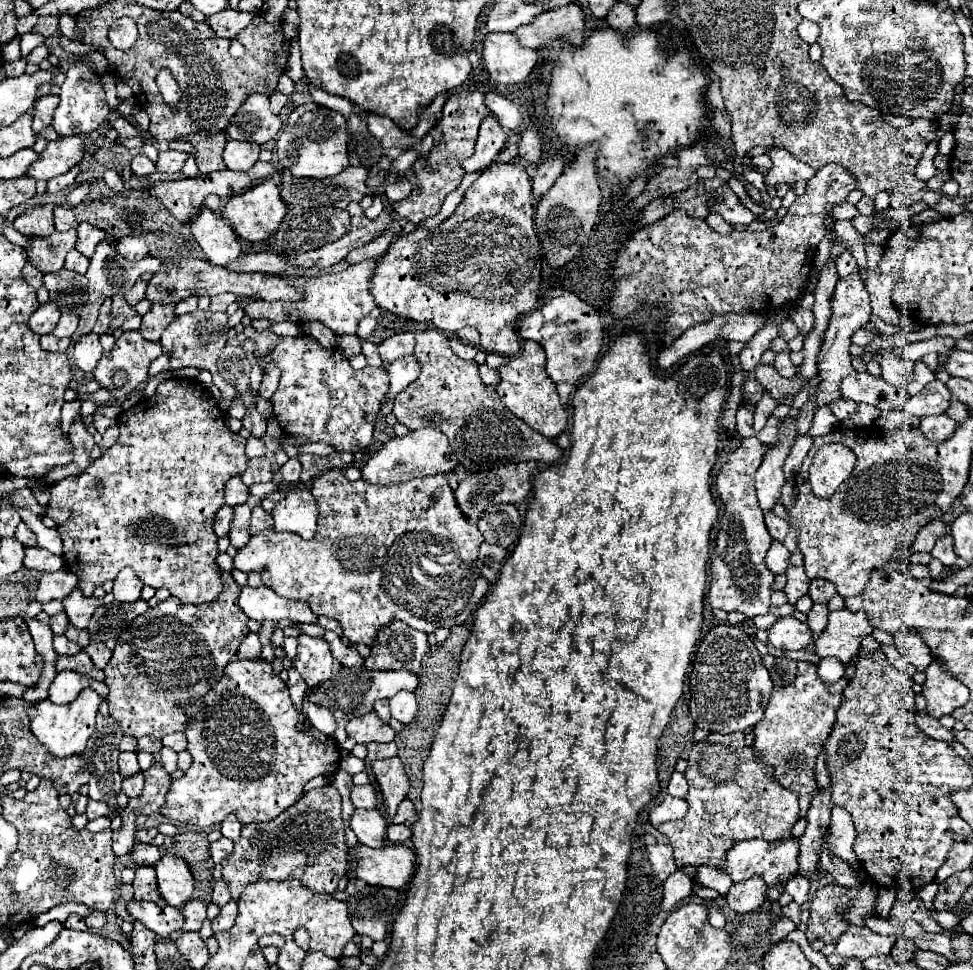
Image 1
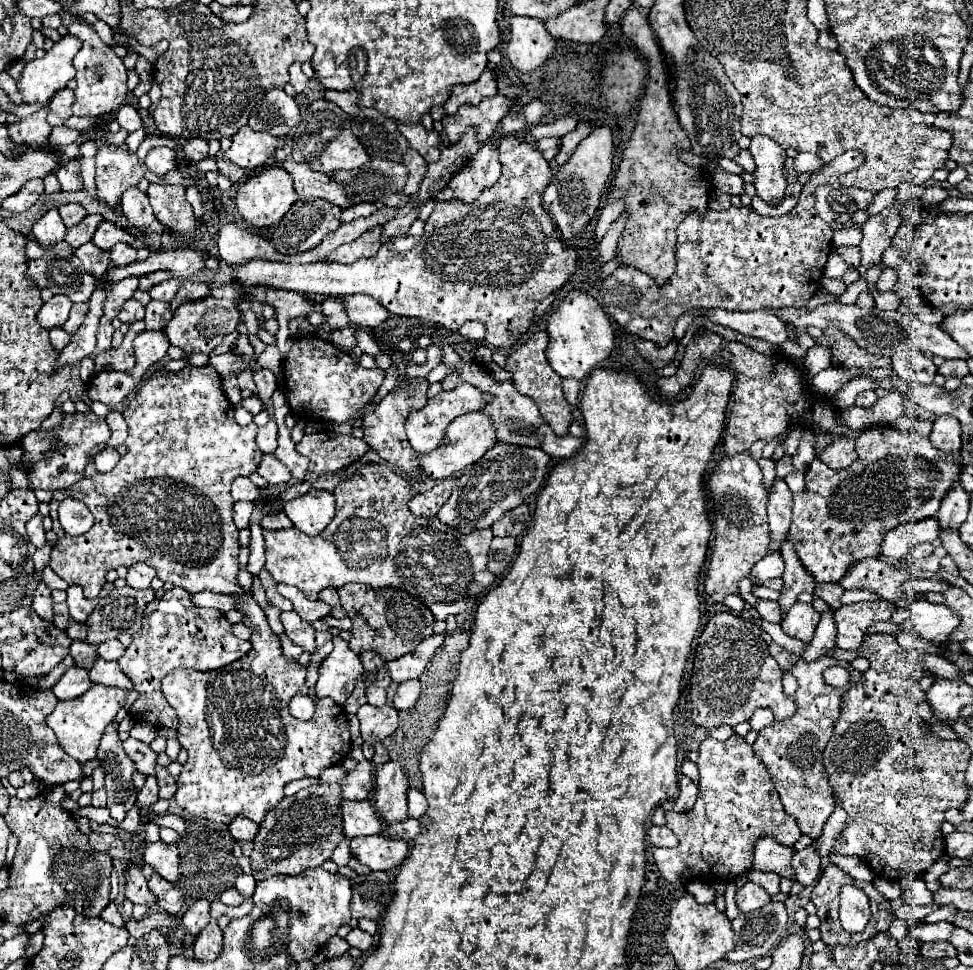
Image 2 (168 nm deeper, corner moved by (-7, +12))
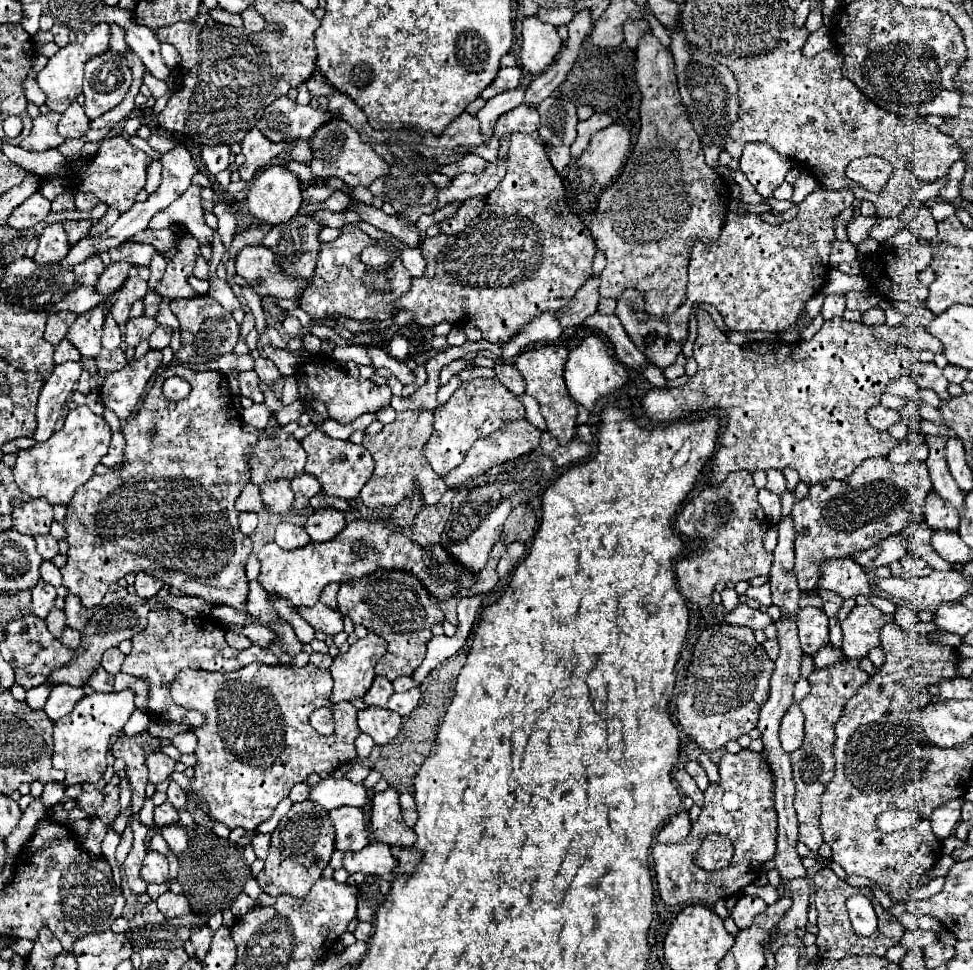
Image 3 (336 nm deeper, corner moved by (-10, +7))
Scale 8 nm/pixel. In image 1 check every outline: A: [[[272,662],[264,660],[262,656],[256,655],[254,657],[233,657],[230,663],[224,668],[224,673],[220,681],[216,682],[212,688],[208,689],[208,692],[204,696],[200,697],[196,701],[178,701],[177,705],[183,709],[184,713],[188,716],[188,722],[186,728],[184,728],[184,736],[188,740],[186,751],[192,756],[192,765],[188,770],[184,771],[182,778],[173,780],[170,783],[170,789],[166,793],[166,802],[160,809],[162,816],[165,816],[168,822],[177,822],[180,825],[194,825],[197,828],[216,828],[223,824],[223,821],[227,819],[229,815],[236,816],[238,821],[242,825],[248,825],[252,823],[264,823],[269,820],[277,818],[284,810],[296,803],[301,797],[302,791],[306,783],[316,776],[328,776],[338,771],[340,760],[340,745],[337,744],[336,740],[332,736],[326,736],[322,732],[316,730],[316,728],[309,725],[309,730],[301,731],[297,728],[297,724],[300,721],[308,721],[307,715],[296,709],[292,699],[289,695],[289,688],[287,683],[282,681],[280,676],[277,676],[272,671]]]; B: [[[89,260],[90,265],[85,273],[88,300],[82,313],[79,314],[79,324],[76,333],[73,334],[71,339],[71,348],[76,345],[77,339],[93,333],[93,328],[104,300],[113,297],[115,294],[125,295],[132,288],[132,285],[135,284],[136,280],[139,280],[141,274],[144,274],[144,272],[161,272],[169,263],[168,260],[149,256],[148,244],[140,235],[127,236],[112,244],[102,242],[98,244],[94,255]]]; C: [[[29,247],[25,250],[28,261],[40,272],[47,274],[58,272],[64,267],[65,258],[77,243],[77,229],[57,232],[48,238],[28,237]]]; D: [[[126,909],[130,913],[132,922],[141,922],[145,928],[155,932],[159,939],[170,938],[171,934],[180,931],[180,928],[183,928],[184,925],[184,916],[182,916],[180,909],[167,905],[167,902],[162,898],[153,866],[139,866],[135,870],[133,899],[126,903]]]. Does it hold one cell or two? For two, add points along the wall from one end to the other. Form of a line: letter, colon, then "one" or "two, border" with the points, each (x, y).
A: one
B: two, border (115, 243), (114, 248), (128, 259), (136, 260), (146, 255), (148, 256)
C: one
D: two, border (133, 899), (152, 901), (161, 906), (166, 905)

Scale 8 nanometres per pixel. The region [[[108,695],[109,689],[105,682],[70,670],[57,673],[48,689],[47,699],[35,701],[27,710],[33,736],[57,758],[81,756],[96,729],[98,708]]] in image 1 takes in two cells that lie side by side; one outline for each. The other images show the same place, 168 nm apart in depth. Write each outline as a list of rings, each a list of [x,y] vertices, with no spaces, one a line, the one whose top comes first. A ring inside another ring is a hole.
[[[65,670],[65,672],[57,673],[54,678],[47,692],[47,700],[56,705],[71,704],[78,699],[81,692],[87,689],[96,691],[104,700],[108,698],[109,689],[105,682],[98,682],[94,678]]]
[[[92,689],[81,692],[78,699],[71,704],[56,705],[47,699],[35,701],[27,710],[32,734],[57,758],[81,756],[96,729],[101,702],[102,698]]]

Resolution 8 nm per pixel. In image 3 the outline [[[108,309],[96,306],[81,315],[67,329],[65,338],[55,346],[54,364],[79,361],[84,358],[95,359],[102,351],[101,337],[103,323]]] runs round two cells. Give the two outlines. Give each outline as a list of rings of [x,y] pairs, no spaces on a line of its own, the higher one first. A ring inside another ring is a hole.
[[[96,306],[81,315],[67,329],[65,338],[81,353],[82,359],[95,359],[102,351],[103,323],[108,309]]]
[[[64,338],[58,346],[55,346],[53,358],[54,364],[60,365],[68,361],[79,361],[82,359],[82,356],[81,353],[78,352],[78,349],[76,349],[74,345],[71,345],[68,339]]]

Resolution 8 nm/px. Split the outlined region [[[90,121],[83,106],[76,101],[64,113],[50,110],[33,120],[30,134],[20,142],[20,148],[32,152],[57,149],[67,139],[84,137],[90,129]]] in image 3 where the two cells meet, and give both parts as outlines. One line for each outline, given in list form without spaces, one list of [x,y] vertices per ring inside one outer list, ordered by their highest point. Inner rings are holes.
[[[74,101],[64,113],[61,113],[57,130],[64,139],[81,138],[90,129],[90,121],[90,118],[84,112],[83,106]]]
[[[54,111],[38,115],[33,120],[33,126],[28,137],[20,142],[20,148],[32,152],[48,151],[57,149],[67,139],[60,136],[57,125],[61,120],[61,113]]]

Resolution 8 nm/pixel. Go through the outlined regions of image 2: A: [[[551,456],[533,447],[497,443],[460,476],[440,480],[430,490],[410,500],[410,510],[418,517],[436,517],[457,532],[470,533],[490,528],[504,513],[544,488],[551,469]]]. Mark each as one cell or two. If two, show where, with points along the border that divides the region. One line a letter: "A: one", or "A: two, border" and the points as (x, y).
A: two, border (459, 476), (456, 485), (440, 506), (435, 514), (436, 516)

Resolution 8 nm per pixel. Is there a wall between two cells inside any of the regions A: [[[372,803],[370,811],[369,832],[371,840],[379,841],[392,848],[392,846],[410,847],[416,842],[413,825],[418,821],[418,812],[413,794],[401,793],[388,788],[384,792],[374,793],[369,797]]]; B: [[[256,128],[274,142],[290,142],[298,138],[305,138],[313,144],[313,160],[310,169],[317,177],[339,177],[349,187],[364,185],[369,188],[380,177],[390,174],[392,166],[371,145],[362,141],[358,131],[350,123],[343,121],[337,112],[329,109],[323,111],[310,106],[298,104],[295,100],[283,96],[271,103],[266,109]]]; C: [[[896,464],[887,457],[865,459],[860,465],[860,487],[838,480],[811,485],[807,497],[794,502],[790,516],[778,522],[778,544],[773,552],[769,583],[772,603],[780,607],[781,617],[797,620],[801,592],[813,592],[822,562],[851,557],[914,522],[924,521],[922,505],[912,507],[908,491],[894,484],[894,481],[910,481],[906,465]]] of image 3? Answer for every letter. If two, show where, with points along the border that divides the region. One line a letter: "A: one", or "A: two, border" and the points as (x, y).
A: two, border (399, 794), (398, 804), (401, 818), (412, 828)
B: two, border (338, 117), (319, 127), (309, 140)
C: two, border (789, 516), (794, 532), (793, 572), (796, 584), (801, 591)

